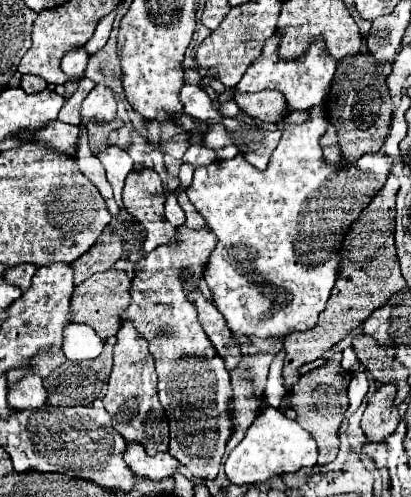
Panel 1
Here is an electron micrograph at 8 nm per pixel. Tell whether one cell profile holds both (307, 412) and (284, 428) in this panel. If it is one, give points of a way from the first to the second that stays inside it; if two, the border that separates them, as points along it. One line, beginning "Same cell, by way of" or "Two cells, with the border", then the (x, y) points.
Two cells, with the border (296, 420), (304, 429), (308, 430), (308, 433), (310, 433), (310, 435), (314, 437), (316, 443), (318, 444), (319, 457), (317, 460), (317, 464)

